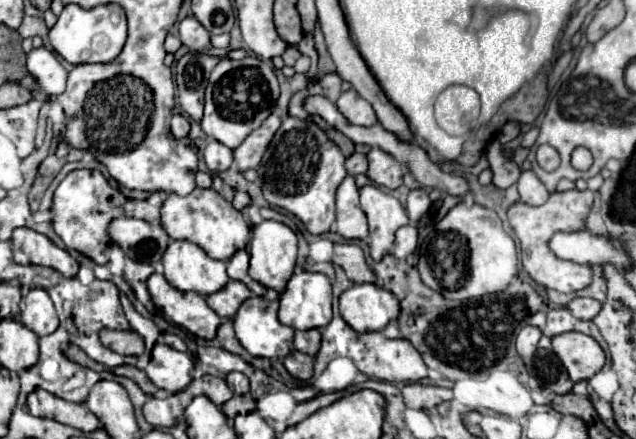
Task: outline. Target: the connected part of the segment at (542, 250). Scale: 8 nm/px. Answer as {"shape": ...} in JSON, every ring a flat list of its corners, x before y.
{"shape":[[574,189,574,191,552,193,548,197,548,201,540,207,532,207,532,205,518,201,516,205,512,205,508,209,508,221,520,241,520,249,522,249,520,257,522,257,524,271,538,285,542,285,546,289,556,289,560,293,574,293,574,291,580,291,592,283,592,265,578,265,572,261,562,261,548,247,550,237,558,231,574,233,574,231,586,229,586,217,590,215,592,201,594,201,594,193,590,189,586,189,586,191]]}

